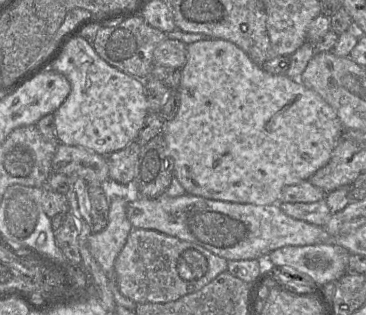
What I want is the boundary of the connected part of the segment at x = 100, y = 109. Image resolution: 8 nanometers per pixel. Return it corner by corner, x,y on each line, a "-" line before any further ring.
81,36
68,41
62,54
48,66
47,70
64,75
71,84
69,95
54,112
56,137
60,143
81,146
107,156
126,148
138,139
139,132
148,116
145,85
141,79
130,76
108,64
97,54
93,45

